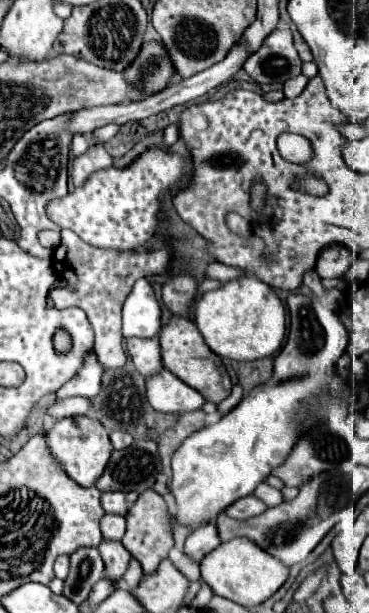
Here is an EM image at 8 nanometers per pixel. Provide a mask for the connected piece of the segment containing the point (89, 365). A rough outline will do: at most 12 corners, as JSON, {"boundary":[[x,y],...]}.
{"boundary":[[95,349],[57,397],[89,397],[99,391],[103,367]]}

